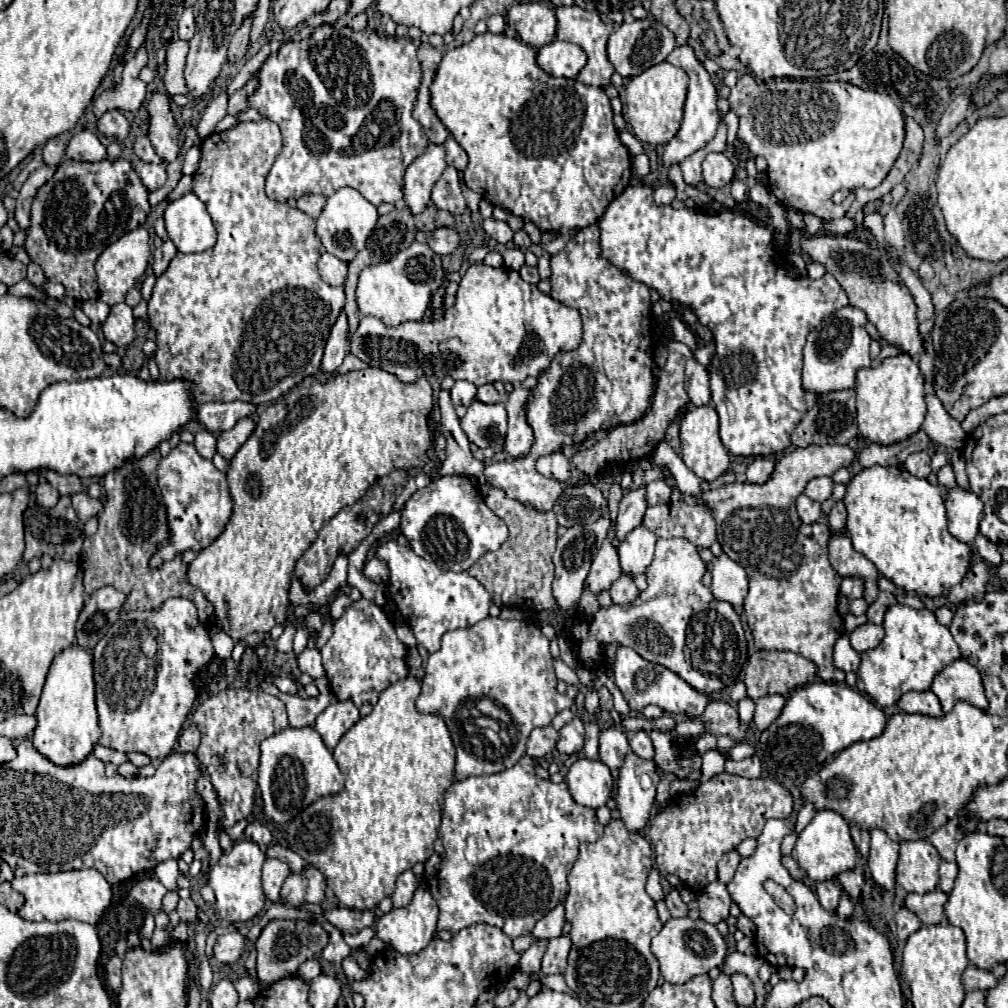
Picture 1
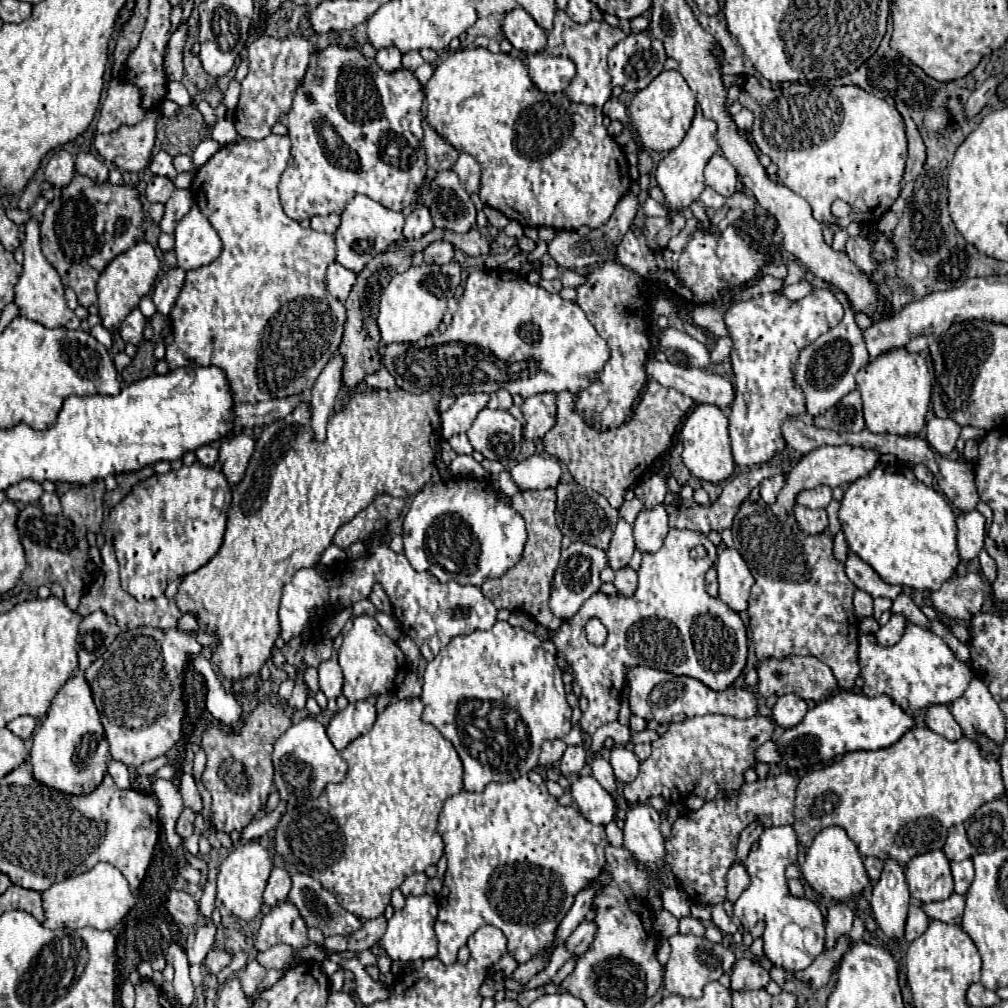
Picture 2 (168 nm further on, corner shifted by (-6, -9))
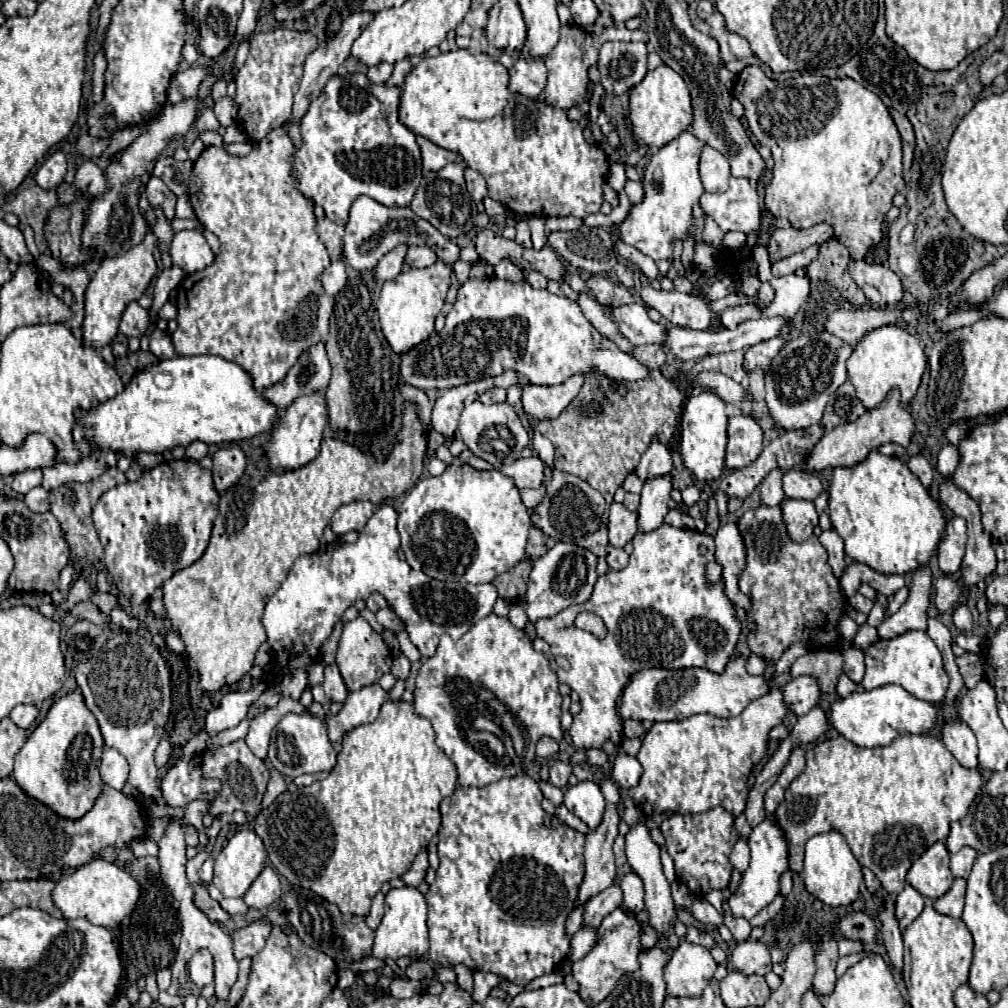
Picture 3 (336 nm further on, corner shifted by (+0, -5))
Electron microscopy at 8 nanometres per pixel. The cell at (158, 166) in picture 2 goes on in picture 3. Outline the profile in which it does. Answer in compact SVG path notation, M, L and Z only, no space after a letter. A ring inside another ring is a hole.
M160 157L152 171L154 177L162 179L166 187L176 195L186 195L192 175L192 161L176 161L174 157Z

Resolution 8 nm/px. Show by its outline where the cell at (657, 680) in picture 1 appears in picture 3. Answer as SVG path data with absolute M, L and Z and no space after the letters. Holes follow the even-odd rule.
M730 657L722 673L712 673L708 669L644 669L638 671L632 681L624 687L618 701L618 713L622 719L638 721L676 721L686 719L696 713L708 713L714 717L734 717L742 709L768 693L770 687L762 675L750 675L746 671L746 657ZM764 685L764 691L762 691Z

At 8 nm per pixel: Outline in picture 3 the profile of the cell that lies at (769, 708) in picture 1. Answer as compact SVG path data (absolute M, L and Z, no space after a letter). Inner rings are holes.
M800 675L794 677L786 687L784 687L784 699L788 701L788 707L792 713L798 717L806 715L818 701L820 701L820 683L812 675Z

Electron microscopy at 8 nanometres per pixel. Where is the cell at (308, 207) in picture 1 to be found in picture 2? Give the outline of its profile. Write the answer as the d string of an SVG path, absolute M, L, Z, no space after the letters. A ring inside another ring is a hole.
M336 213L316 215L316 217L312 217L312 229L314 229L314 231L324 231L324 233L334 235L336 229L338 229L338 221L340 221L340 217L338 217Z

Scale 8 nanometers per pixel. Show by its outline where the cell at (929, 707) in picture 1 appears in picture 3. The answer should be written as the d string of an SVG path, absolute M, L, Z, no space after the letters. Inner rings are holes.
M960 719L948 721L942 727L942 739L946 749L968 769L978 769L976 737Z

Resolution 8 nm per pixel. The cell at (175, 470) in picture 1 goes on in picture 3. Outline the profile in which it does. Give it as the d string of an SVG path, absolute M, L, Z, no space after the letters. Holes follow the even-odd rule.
M188 459L164 461L158 467L146 471L138 481L116 485L100 497L92 517L106 553L104 563L116 587L132 605L142 605L166 579L202 557L208 547L212 523L218 515L218 501L220 495L214 489L212 473Z

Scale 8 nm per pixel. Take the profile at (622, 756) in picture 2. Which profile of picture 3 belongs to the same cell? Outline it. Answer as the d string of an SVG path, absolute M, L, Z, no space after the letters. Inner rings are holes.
M618 753L614 757L614 769L612 769L612 779L620 789L630 789L636 787L642 777L642 765L636 757L630 757L626 753Z

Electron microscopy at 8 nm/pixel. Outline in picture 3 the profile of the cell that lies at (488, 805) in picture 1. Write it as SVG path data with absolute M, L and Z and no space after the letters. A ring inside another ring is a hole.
M516 775L516 777L504 777L496 783L484 785L484 787L456 787L456 791L442 801L440 813L442 813L442 827L438 831L438 857L440 857L440 867L436 871L436 881L430 885L426 893L428 901L428 929L430 929L430 951L428 959L434 961L436 965L444 967L456 967L456 965L466 965L472 971L490 971L496 975L506 977L506 981L524 987L532 979L552 973L570 953L570 939L572 935L566 933L566 919L574 909L576 897L578 897L578 887L584 879L584 835L566 827L564 823L558 821L556 815L544 813L540 807L542 793L538 783L528 777L528 775Z

